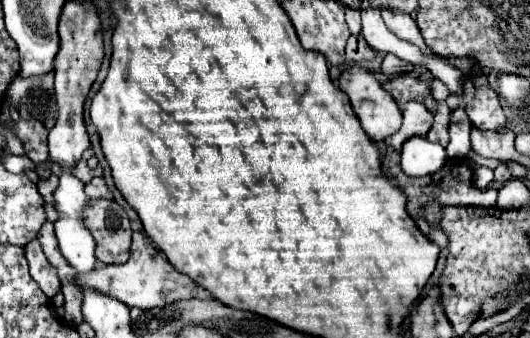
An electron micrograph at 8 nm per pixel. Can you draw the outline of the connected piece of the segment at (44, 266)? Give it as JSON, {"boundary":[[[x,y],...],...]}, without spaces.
{"boundary":[[[36,239],[30,241],[30,245],[26,245],[24,251],[26,251],[26,259],[30,263],[32,279],[38,283],[42,292],[51,299],[61,288],[56,267],[50,265],[50,261],[46,259],[46,255],[42,251],[42,245]]]}

